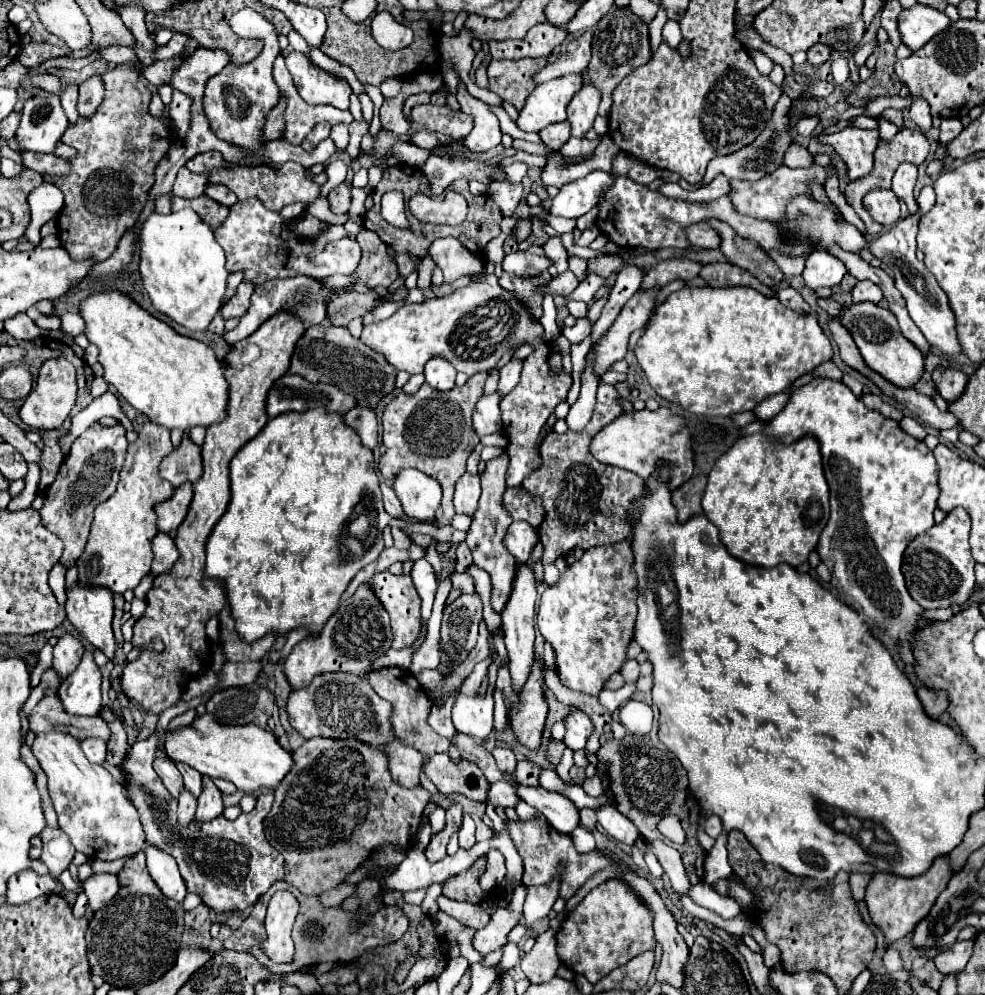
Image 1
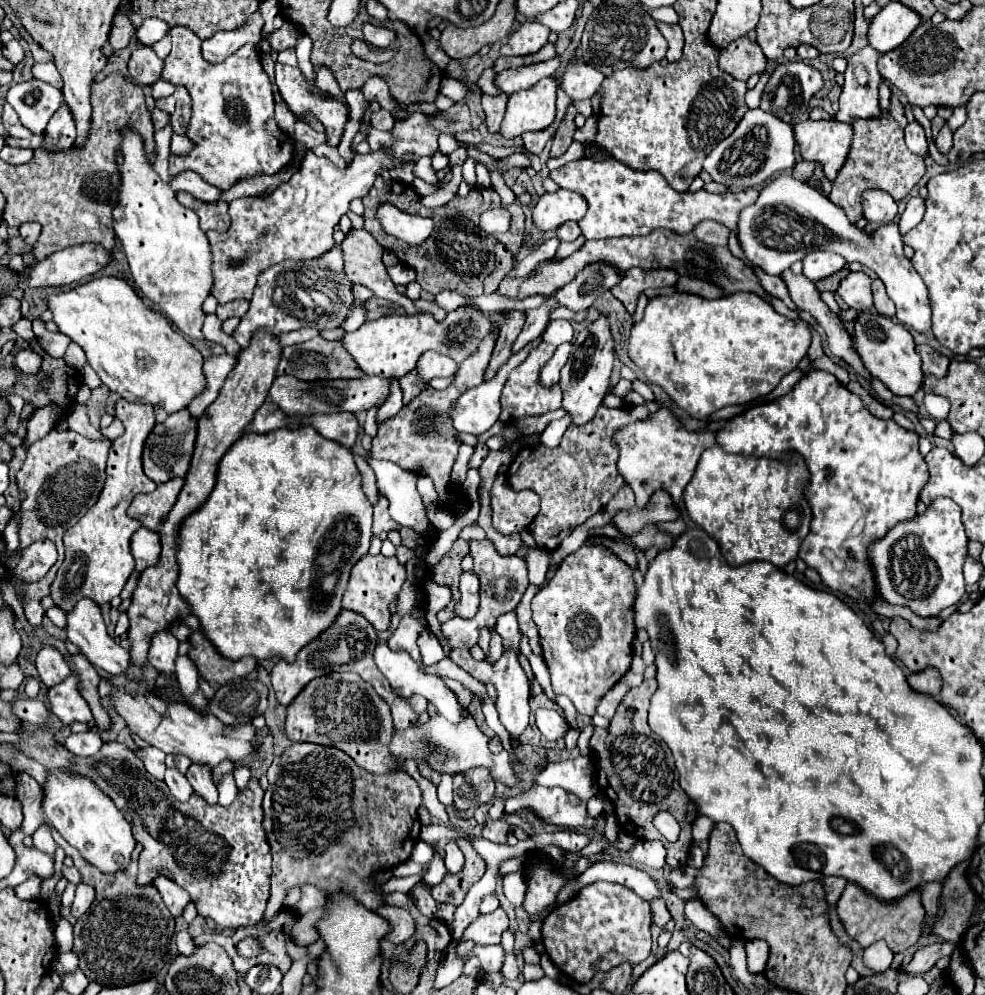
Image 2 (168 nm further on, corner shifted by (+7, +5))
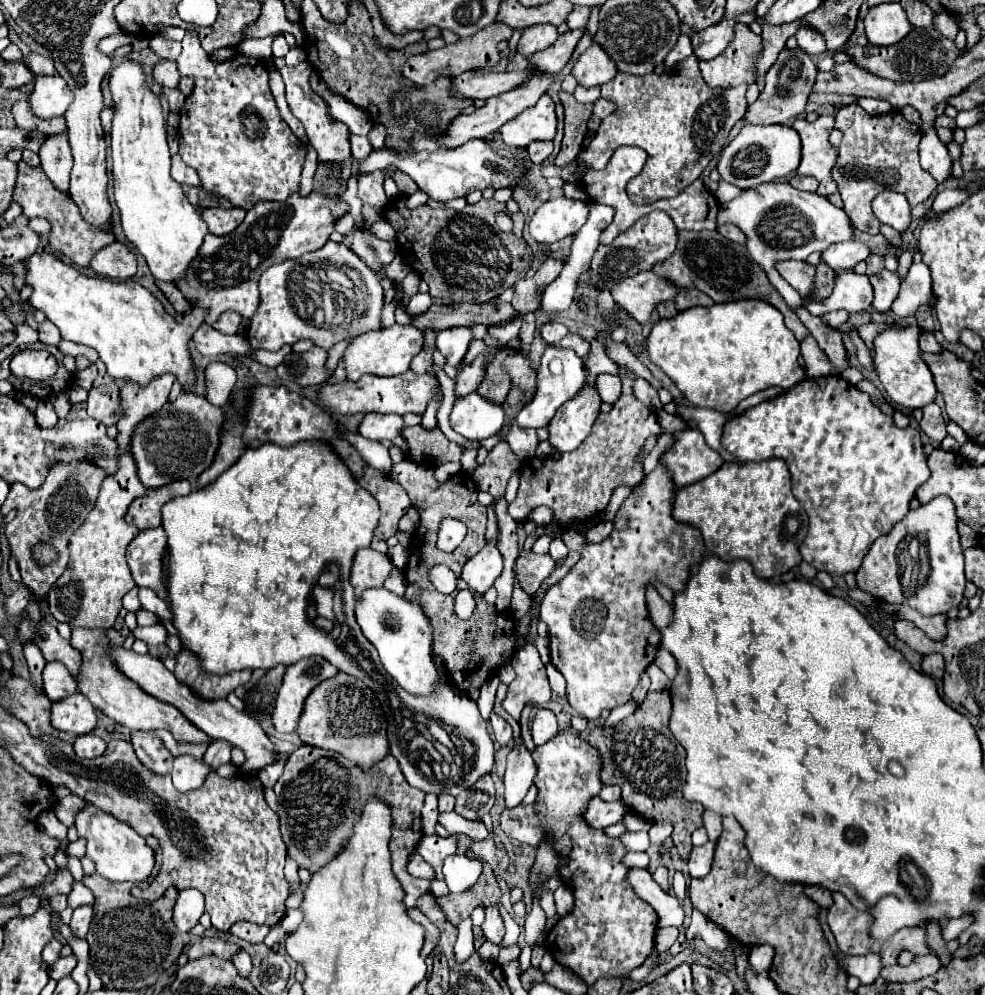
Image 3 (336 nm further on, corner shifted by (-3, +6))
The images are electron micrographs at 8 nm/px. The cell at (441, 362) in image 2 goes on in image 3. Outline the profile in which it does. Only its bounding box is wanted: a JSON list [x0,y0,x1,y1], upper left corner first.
[437,327,473,367]

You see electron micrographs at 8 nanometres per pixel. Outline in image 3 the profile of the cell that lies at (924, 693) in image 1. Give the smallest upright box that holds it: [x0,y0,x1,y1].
[921,655,945,679]

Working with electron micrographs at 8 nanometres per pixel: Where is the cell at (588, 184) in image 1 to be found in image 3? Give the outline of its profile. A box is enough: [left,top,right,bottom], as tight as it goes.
[529,197,589,243]

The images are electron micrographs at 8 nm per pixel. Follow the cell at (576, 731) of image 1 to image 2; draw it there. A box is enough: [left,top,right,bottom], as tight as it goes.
[535,708,567,742]

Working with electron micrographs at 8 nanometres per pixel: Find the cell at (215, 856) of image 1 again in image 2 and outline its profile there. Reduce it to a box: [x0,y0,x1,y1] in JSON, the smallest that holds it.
[15,726,271,928]

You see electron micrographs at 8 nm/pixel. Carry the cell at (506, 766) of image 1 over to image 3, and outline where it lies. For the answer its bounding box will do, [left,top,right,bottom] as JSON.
[491,713,513,747]

